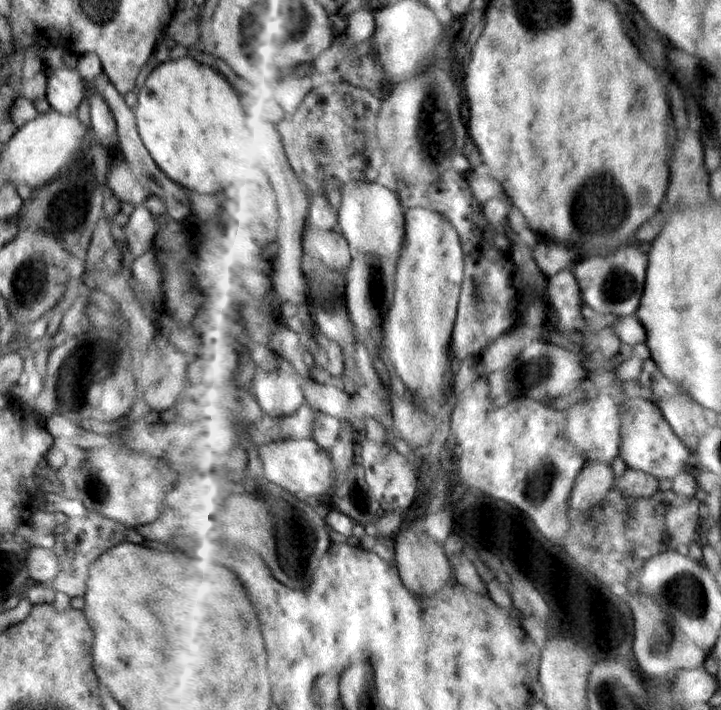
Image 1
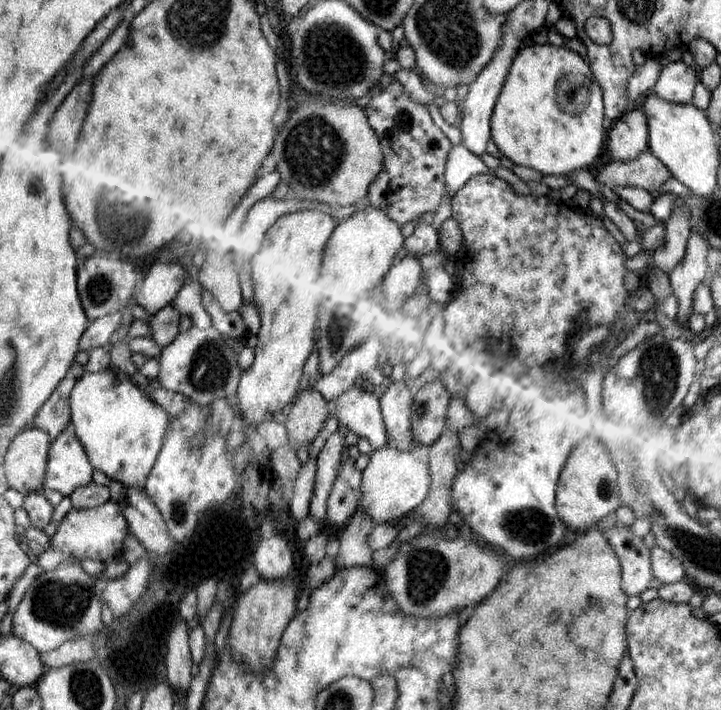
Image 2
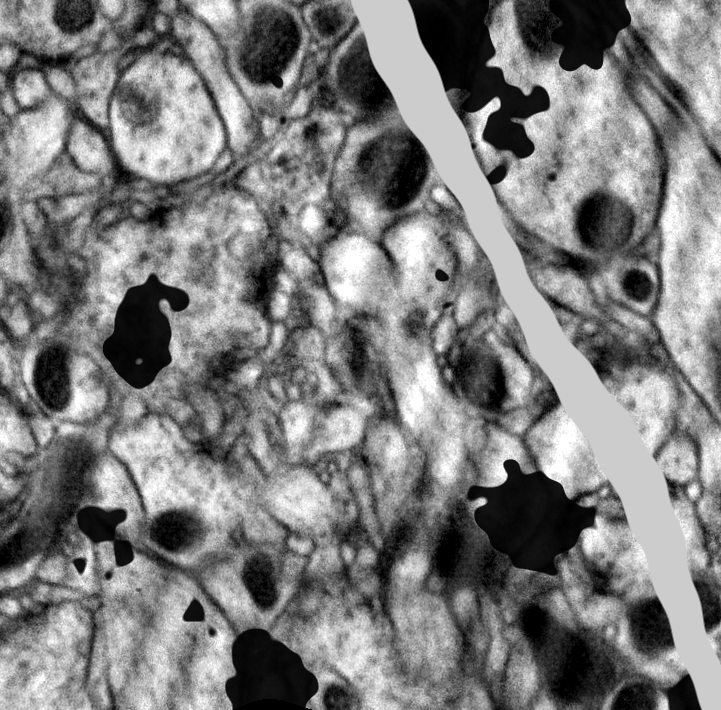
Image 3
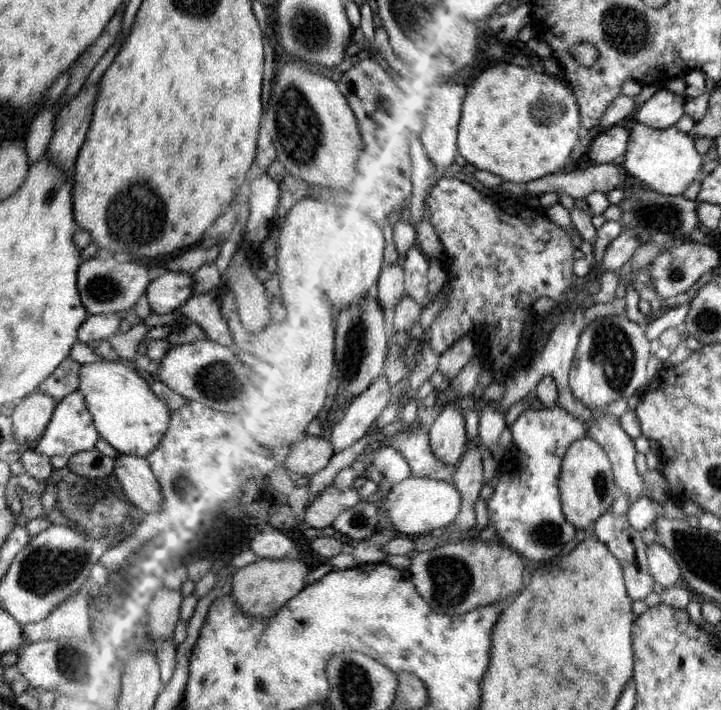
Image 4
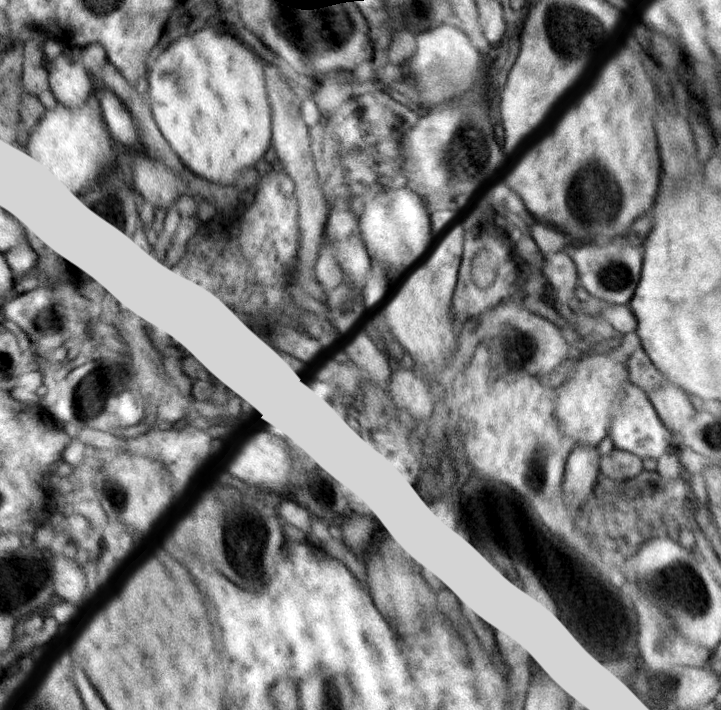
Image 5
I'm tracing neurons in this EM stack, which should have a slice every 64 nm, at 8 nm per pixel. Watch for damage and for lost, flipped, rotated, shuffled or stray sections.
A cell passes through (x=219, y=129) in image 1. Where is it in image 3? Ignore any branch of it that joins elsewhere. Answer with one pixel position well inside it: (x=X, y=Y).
(x=164, y=126)

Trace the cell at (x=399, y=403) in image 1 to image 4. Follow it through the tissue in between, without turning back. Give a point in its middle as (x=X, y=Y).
(x=305, y=460)

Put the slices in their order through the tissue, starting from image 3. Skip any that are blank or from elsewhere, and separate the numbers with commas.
3, 2, 4, 5, 1

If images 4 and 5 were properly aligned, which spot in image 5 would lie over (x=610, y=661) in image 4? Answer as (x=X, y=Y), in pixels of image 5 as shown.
(x=94, y=634)

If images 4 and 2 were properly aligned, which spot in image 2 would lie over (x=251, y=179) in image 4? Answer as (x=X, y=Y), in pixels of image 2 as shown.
(x=250, y=193)

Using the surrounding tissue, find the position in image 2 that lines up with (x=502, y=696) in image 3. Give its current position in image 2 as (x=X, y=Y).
(x=194, y=696)

